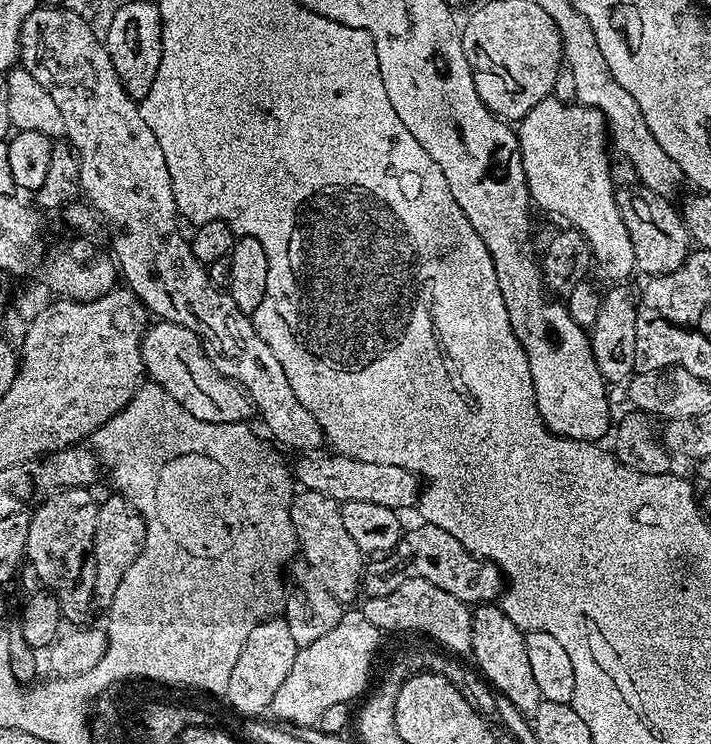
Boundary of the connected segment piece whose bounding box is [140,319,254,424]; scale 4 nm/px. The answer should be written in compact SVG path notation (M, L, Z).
M161 319L149 323L140 338L140 353L147 379L166 390L166 394L194 414L194 418L211 424L243 424L253 419L254 409L248 395L233 380L214 370L199 338L186 330L186 326Z

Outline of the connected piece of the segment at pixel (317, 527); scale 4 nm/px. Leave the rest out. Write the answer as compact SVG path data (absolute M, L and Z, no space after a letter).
M300 490L292 497L290 518L294 526L299 555L311 566L314 574L334 594L339 604L348 606L355 596L361 595L360 579L364 576L366 557L358 550L354 538L346 530L342 522L340 504L334 498L326 498L326 494L318 494Z

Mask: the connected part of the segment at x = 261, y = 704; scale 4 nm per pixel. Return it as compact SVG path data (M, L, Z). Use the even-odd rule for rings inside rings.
M282 618L263 620L246 638L242 646L242 654L238 654L238 662L234 662L234 670L230 670L230 682L226 693L226 701L244 718L260 718L271 709L274 694L278 694L278 686L286 682L286 674L290 674L290 666L294 666L296 643L290 635L290 626Z

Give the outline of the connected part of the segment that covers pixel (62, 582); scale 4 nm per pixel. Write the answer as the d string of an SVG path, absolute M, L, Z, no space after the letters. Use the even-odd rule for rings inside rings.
M65 488L37 503L28 517L27 563L32 563L37 578L44 583L41 585L58 598L61 617L73 620L71 623L76 626L87 621L84 619L94 605L93 577L84 576L84 567L89 567L92 555L98 507L90 493L88 488Z

